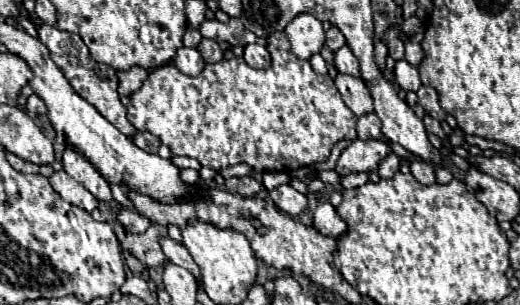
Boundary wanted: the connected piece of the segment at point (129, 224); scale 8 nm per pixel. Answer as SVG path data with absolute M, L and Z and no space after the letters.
M129 208L119 210L117 222L125 228L125 232L135 232L135 234L137 234L137 232L145 232L145 230L149 228L149 224L151 224L145 216L141 216L139 212L129 210Z

